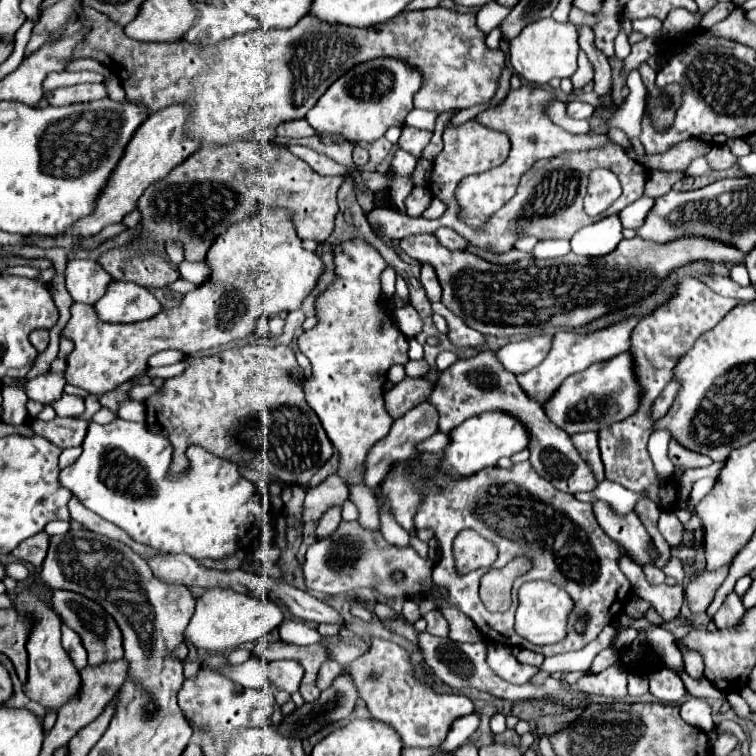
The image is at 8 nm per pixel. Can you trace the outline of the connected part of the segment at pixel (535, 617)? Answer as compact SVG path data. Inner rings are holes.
M535 580L535 582L527 582L519 588L519 606L517 606L517 614L515 614L515 632L523 638L527 638L529 642L537 644L537 646L545 646L545 644L555 644L559 640L563 640L567 636L567 618L573 610L573 600L571 596L567 596L567 592L563 592L563 588L559 588L553 582L545 582L545 580Z

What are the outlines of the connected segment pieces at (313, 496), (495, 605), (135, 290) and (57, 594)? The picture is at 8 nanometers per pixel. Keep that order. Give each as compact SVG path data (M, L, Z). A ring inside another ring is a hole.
M335 474L327 476L319 486L311 488L307 492L305 498L305 506L303 506L303 522L317 522L325 508L333 508L333 506L341 506L349 496L349 488L347 482Z
M515 558L501 570L487 570L481 578L479 596L489 612L507 612L511 606L513 580L531 568L529 560Z
M111 282L111 288L93 308L103 322L139 322L161 310L157 298L135 282Z
M53 590L53 606L57 614L63 618L63 624L73 628L81 636L83 646L89 654L89 664L101 664L105 660L119 660L123 656L119 626L99 604L85 598L83 594L75 594L67 590Z

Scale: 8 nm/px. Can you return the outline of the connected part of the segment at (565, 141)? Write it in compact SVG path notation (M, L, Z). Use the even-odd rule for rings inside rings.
M523 84L519 90L511 90L501 106L497 106L493 110L485 110L483 114L475 116L475 120L481 122L483 126L505 132L511 140L511 152L499 168L493 168L483 174L467 176L459 182L455 196L457 196L457 204L459 204L459 218L467 226L471 226L475 230L483 230L485 224L489 222L489 218L493 216L493 212L497 212L509 198L515 196L515 190L519 186L521 176L537 160L553 158L565 150L603 148L603 140L607 140L605 134L589 134L589 136L587 134L571 134L571 132L559 128L557 124L553 124L543 112L545 102L549 102L549 100L553 100L551 92L545 92L545 90L531 86L531 84Z

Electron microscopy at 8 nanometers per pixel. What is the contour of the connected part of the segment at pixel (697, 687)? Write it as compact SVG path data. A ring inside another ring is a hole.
M683 674L681 680L685 682L687 692L689 692L691 696L695 696L695 698L715 698L715 700L725 698L725 692L719 690L719 688L715 688L715 686L713 686L709 680L705 680L705 678L703 678L703 680L693 680L691 676Z

